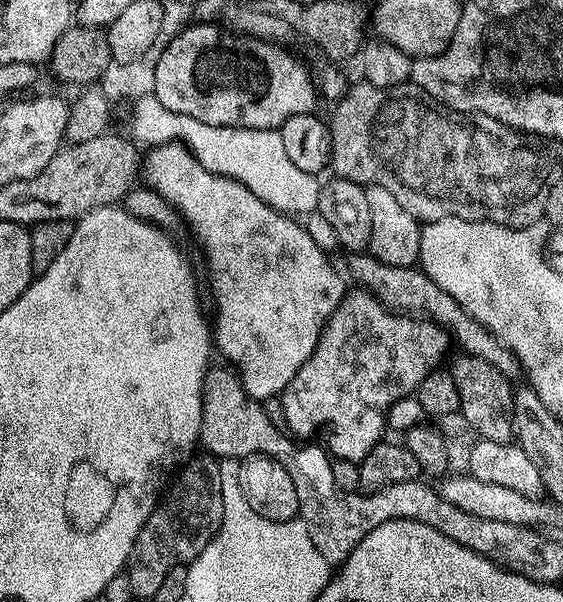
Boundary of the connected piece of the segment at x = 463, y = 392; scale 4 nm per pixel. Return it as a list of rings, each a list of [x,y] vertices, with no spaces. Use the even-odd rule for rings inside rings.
[[[467,353],[457,356],[450,364],[450,370],[454,385],[458,387],[459,414],[464,415],[465,421],[477,431],[475,434],[479,438],[502,443],[513,442],[513,384],[504,378],[502,372],[494,369],[490,361],[482,361],[476,355]]]

